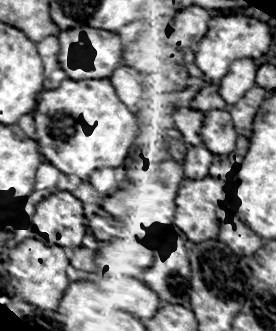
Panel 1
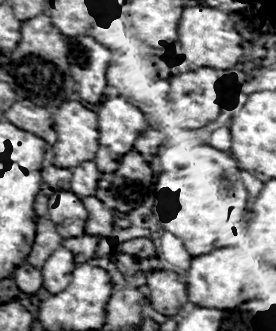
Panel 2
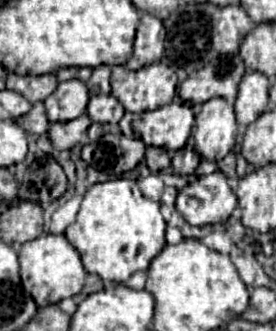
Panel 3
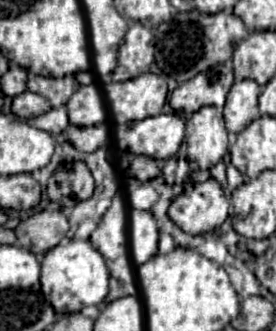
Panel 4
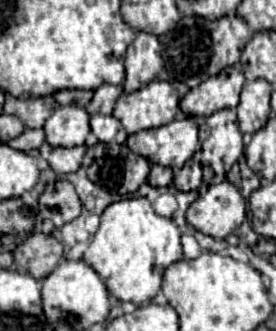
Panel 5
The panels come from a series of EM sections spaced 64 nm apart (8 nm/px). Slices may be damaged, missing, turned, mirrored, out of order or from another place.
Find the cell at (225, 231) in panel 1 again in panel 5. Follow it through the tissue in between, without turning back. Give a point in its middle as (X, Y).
(144, 63)

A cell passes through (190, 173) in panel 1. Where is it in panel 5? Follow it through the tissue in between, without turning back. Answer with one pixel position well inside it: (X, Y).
(108, 128)

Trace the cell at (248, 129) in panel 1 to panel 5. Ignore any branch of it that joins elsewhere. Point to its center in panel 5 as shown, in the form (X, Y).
(34, 113)

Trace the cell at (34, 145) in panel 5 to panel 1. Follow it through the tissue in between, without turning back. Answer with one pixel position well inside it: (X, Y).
(206, 98)

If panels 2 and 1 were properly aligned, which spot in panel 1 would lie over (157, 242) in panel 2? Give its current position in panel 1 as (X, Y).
(140, 99)

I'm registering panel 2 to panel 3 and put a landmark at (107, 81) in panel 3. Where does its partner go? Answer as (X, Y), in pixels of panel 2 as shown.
(59, 171)

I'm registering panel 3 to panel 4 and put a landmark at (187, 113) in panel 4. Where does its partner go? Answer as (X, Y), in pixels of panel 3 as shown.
(196, 105)

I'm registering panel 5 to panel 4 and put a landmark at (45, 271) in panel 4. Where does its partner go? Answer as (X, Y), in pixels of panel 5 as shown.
(43, 291)

